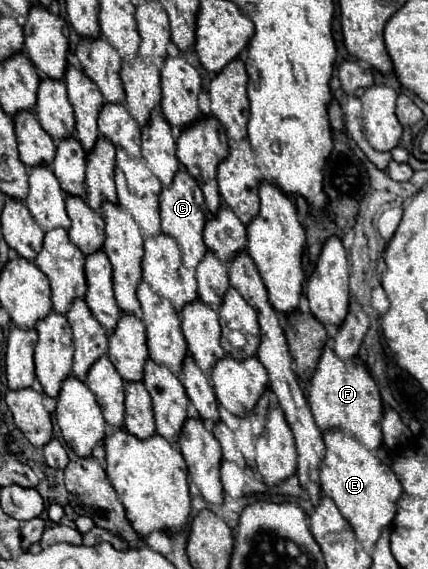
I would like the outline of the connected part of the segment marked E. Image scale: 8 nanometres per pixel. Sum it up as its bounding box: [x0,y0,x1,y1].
[320,429,402,553]

